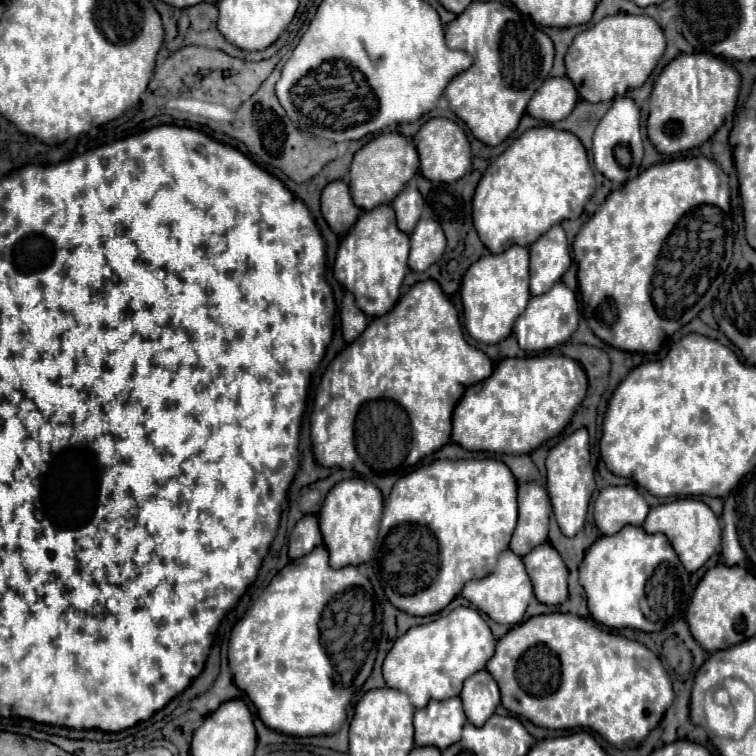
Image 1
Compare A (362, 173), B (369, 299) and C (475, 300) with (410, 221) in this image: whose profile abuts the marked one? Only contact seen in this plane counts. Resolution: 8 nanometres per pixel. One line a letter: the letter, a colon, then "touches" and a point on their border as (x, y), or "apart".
A: touches (399, 192)
B: touches (396, 221)
C: apart

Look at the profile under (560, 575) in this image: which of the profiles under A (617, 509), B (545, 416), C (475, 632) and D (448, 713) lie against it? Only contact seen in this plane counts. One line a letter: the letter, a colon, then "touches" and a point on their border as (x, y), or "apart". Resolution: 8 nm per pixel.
A: apart
B: apart
C: apart
D: apart

